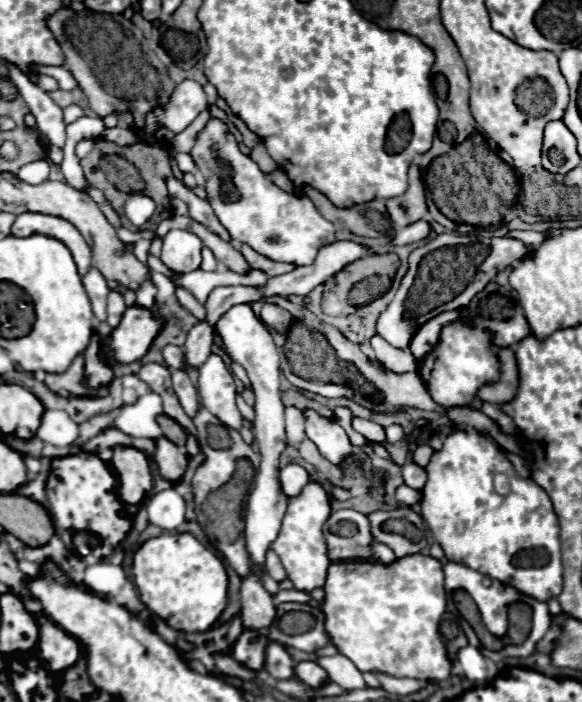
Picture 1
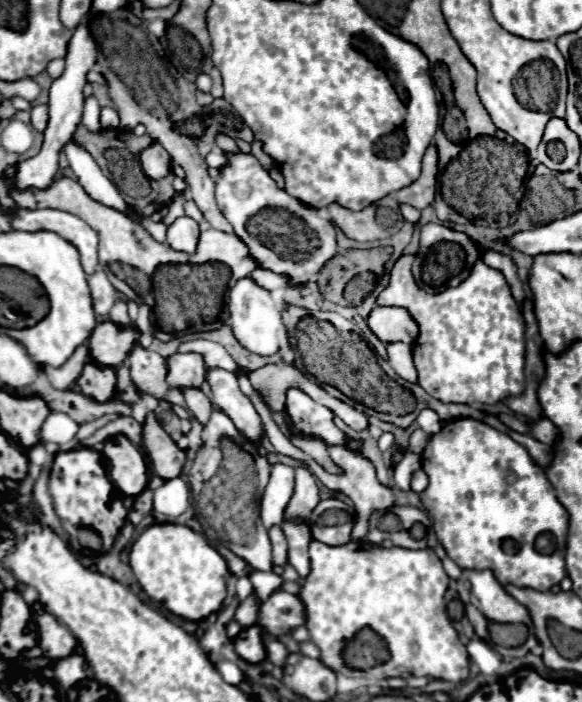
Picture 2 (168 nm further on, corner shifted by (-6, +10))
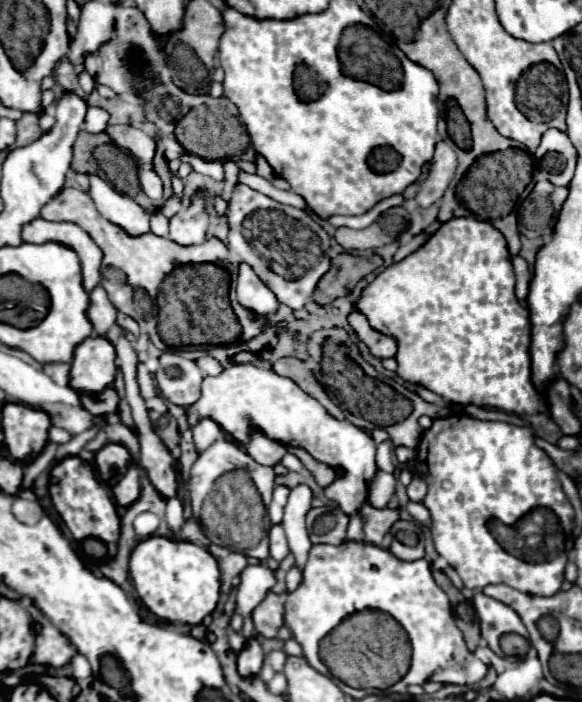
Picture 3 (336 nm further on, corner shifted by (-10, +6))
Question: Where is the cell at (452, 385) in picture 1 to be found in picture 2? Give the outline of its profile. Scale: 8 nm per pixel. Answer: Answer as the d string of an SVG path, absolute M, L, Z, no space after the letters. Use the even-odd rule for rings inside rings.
M405 254L405 256L401 256L401 258L393 264L391 274L389 274L389 276L391 276L391 278L389 278L389 284L387 284L385 290L377 296L377 306L399 306L399 308L405 308L405 310L411 314L411 318L417 322L417 326L419 326L419 336L417 336L417 340L415 340L415 344L413 344L413 348L411 348L411 354L413 354L413 362L415 362L415 368L417 368L417 374L419 374L419 386L421 386L427 394L431 394L433 398L437 398L437 400L441 400L441 402L459 402L459 404L467 404L467 406L473 406L473 408L491 406L491 404L497 404L497 402L501 402L501 400L507 400L509 396L519 396L519 394L523 392L523 386L525 386L525 374L523 374L523 370L525 370L525 318L523 318L523 312L521 312L519 306L517 306L517 300L515 300L513 294L511 294L511 288L509 288L505 276L503 276L499 270L487 266L487 264L479 258L479 260L475 260L475 264L473 264L469 276L467 276L457 288L445 288L445 290L441 290L441 292L427 292L427 290L423 290L423 288L415 282L415 278L413 278L413 274L411 274L411 264L413 264L413 260L415 260L415 254Z

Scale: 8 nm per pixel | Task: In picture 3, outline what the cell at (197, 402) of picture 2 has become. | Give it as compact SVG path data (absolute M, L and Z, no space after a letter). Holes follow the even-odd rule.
M201 418L193 426L193 440L195 440L195 446L197 446L199 452L209 448L221 436L223 436L223 430L211 418Z

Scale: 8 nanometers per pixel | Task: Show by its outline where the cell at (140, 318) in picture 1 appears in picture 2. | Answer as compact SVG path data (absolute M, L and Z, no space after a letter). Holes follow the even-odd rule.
M101 322L89 336L91 362L107 368L119 366L137 344L139 332L133 328L119 328L113 322Z

